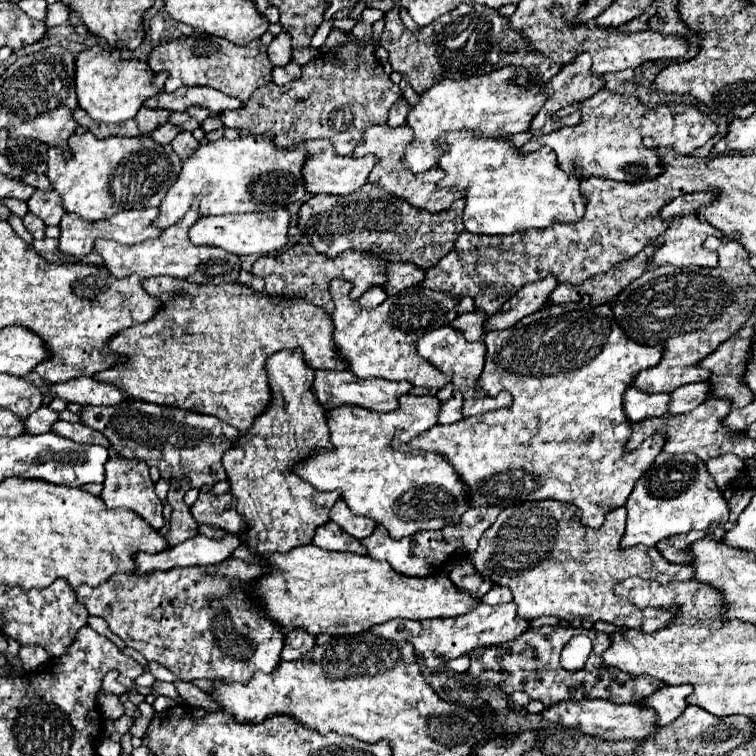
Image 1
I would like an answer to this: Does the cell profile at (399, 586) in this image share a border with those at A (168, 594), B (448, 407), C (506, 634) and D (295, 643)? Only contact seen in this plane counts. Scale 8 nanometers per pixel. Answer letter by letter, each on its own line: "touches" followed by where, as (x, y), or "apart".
A: touches (261, 603)
B: apart
C: touches (451, 616)
D: touches (304, 628)

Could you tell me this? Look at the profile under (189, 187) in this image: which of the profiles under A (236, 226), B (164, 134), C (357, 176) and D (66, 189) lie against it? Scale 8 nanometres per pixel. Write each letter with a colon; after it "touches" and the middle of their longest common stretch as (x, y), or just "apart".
A: touches (244, 212)
B: apart
C: touches (304, 167)
D: touches (172, 184)

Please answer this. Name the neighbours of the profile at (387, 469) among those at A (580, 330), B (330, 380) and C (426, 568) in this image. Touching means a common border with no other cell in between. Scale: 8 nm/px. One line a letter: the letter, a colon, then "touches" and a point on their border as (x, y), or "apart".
A: touches (447, 459)
B: touches (370, 409)
C: touches (421, 531)

